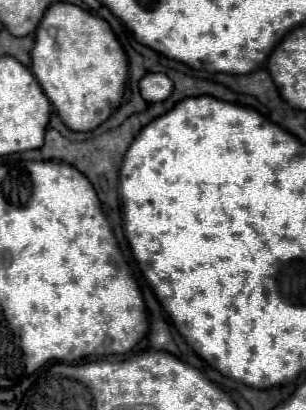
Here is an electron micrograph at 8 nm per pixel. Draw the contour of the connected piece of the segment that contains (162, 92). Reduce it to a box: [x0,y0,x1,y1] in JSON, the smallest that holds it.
[139,74,173,104]

